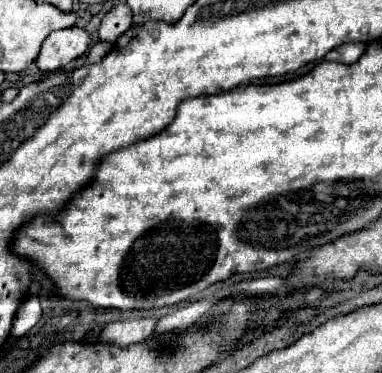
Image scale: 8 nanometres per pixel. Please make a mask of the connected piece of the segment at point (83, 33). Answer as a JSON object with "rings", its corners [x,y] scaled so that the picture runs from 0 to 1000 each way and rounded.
{"rings":[[[178,72],[141,83],[110,121],[94,174],[115,196],[162,185],[183,164],[215,153],[236,126],[236,88],[215,72]]]}

